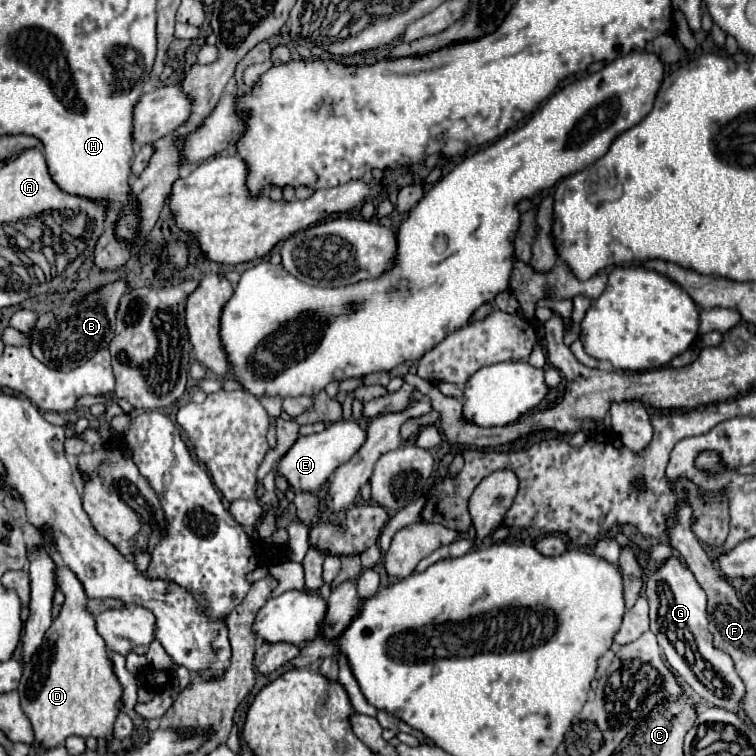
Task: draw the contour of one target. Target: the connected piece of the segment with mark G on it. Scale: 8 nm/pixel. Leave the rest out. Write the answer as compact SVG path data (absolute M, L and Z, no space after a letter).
M672 555L650 577L646 577L644 591L650 605L650 631L658 637L672 671L704 701L736 711L744 697L744 683L738 677L732 659L712 645L706 619L706 593L694 579L692 571Z

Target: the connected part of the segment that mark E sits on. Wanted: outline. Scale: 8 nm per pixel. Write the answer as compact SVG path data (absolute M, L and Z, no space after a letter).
M340 419L336 423L330 423L320 433L298 437L294 445L286 451L286 455L276 463L276 471L296 491L318 491L334 473L334 469L346 463L360 449L364 441L366 441L366 431L356 421Z

